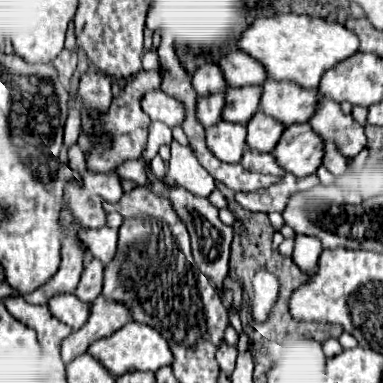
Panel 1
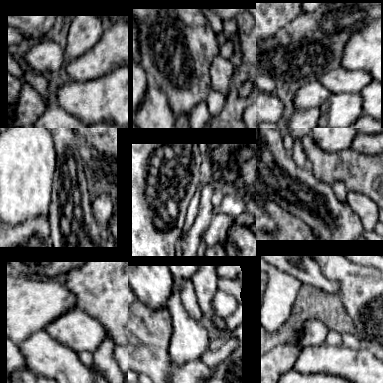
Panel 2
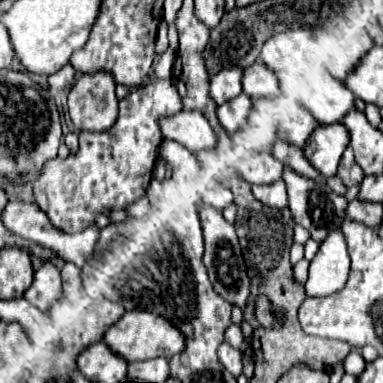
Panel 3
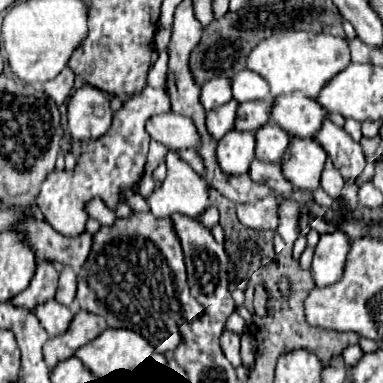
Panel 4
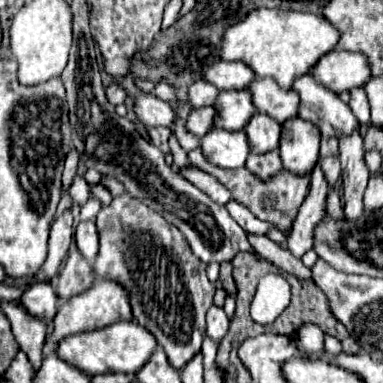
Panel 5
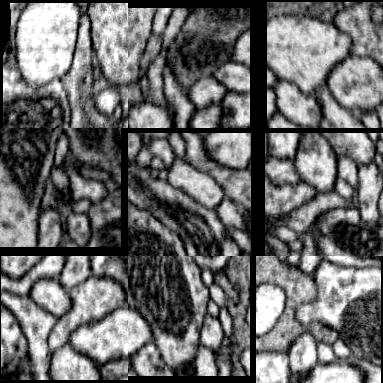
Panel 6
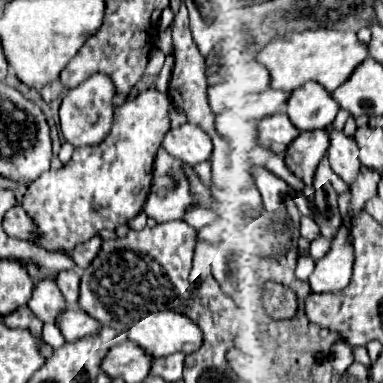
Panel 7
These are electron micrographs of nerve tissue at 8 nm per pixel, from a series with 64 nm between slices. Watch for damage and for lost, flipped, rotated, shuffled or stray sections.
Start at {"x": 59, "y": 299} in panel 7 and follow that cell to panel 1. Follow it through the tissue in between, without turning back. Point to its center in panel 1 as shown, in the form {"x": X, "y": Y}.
{"x": 65, "y": 282}

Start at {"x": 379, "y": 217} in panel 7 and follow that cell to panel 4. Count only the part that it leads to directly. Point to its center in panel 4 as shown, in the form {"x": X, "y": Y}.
{"x": 370, "y": 198}

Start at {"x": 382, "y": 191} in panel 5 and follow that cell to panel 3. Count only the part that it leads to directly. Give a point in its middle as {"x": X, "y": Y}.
{"x": 375, "y": 188}

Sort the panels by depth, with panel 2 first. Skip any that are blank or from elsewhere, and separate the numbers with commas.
2, 5, 6, 1, 4, 3, 7

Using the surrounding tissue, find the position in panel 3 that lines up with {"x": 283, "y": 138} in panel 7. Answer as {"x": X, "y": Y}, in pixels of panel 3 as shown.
{"x": 309, "y": 132}

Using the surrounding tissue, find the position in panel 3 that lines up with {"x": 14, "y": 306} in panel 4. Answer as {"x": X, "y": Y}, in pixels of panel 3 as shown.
{"x": 19, "y": 301}

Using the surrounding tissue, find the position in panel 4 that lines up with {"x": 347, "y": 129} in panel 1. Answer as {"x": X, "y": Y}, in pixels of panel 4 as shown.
{"x": 340, "y": 142}

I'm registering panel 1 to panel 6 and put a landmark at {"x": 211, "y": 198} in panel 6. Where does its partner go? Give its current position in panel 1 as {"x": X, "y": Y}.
{"x": 207, "y": 190}

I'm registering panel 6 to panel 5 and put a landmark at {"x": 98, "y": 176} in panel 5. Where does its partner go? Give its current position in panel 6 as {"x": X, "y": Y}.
{"x": 85, "y": 173}

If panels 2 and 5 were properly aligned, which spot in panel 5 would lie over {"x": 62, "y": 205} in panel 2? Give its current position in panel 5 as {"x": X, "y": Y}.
{"x": 76, "y": 83}

